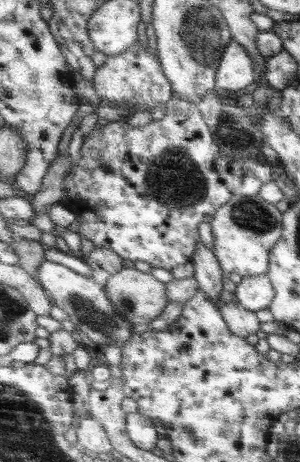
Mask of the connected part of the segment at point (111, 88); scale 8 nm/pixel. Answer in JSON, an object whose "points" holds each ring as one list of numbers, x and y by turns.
{"points":[[139,42,124,53,110,56,102,67,97,68,93,82,103,97,110,99,109,103,116,107,126,107,130,116,146,110,151,111,156,105,168,103,175,96,173,84,165,74,163,64,159,60,159,51,157,54,150,45,144,47]]}

